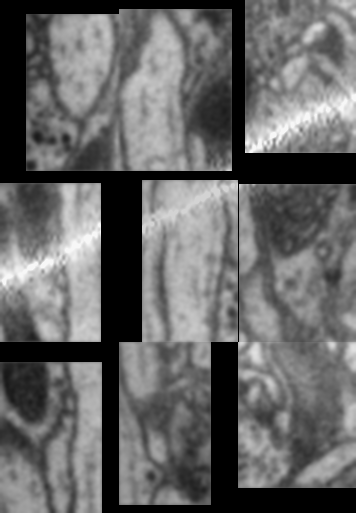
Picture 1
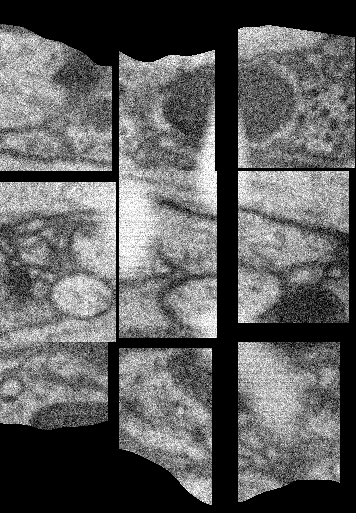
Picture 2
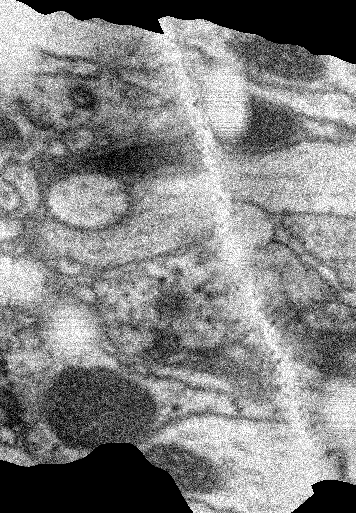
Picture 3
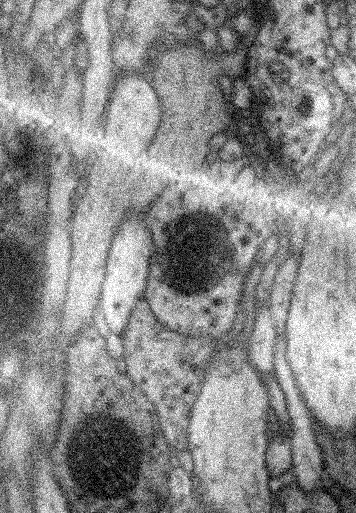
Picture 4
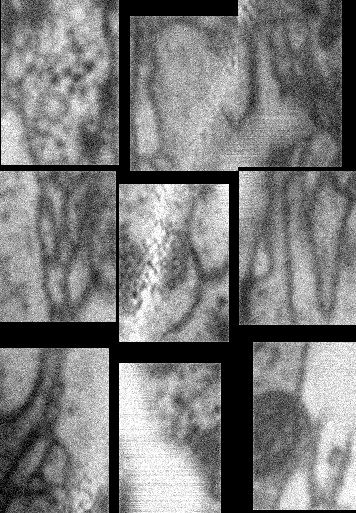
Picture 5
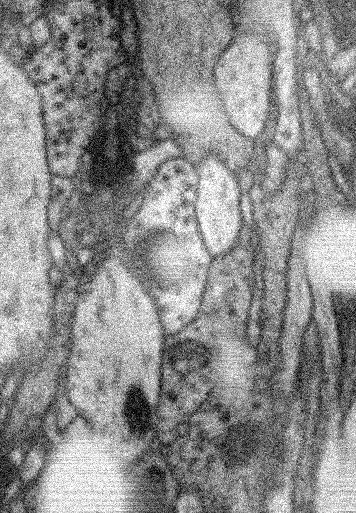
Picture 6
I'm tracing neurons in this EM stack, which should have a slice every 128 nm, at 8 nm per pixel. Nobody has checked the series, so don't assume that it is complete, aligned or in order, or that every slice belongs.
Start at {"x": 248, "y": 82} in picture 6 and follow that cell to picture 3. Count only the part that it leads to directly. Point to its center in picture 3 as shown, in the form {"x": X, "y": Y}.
{"x": 85, "y": 199}

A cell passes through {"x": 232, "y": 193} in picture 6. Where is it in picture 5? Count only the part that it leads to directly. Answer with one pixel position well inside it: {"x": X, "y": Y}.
{"x": 211, "y": 226}

